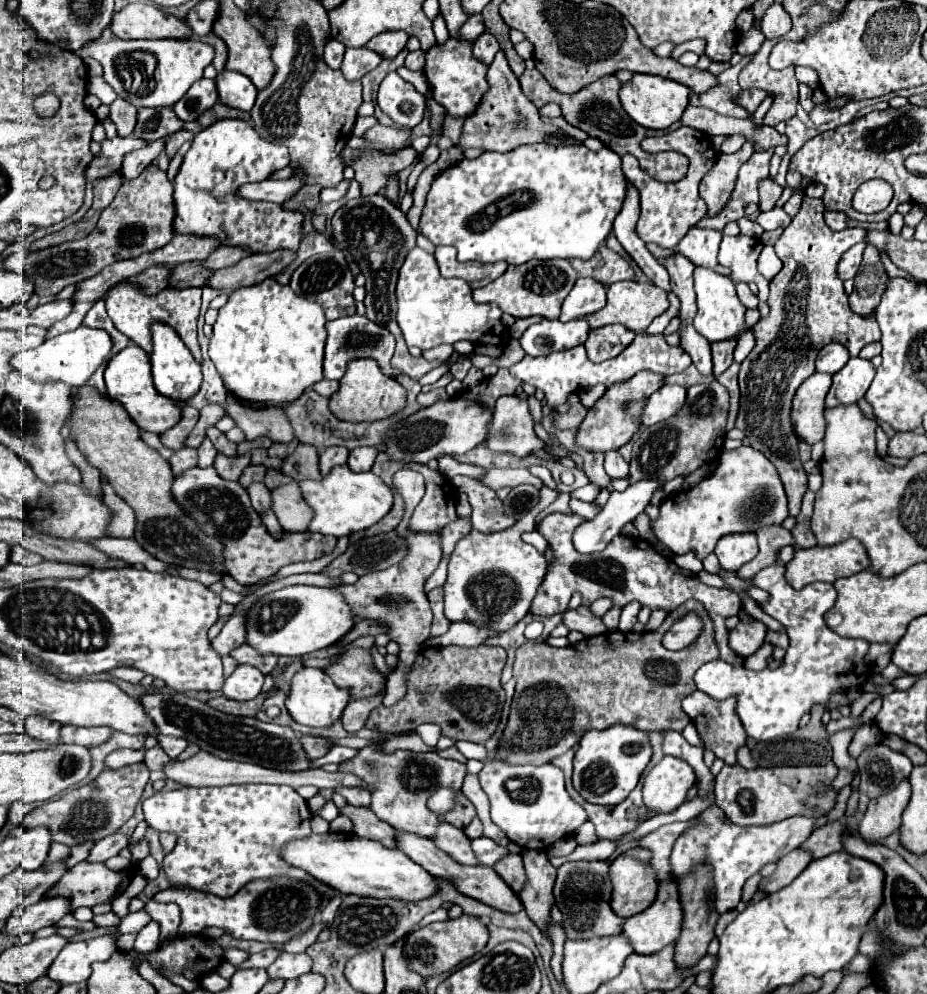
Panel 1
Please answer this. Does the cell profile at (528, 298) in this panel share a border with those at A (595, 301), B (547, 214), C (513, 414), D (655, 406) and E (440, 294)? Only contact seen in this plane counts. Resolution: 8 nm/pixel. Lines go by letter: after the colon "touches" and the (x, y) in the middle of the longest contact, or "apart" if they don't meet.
A: touches (565, 298)
B: touches (540, 260)
C: apart
D: apart
E: touches (486, 302)

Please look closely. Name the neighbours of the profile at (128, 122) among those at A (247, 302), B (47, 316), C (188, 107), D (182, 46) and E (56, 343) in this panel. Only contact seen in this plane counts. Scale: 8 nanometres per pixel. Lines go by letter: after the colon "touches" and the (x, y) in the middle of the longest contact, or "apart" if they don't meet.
A: apart
B: apart
C: apart
D: touches (128, 101)
E: apart

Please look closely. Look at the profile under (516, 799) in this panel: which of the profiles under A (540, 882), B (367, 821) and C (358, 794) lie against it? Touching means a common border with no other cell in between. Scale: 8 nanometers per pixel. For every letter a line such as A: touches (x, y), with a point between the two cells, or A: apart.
A: touches (534, 848)
B: apart
C: apart

